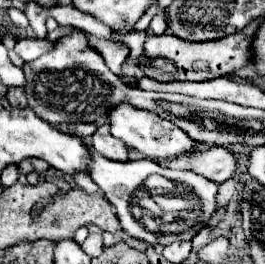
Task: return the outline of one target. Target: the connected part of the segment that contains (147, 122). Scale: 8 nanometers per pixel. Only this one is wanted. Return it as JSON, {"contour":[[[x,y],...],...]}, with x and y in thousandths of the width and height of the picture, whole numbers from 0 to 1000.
{"contour":[[[445,390],[438,413],[423,413],[423,428],[408,428],[408,443],[415,443],[415,504],[438,527],[468,534],[475,557],[521,564],[558,602],[679,595],[679,587],[702,587],[717,557],[747,549],[679,481],[664,481],[634,451],[611,451],[611,443],[566,428],[566,420],[543,420],[543,413],[513,413],[491,390]]]}

